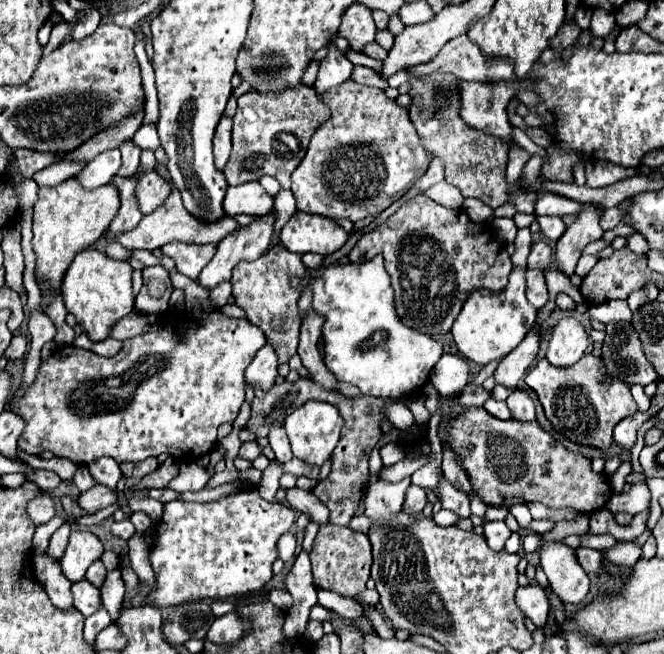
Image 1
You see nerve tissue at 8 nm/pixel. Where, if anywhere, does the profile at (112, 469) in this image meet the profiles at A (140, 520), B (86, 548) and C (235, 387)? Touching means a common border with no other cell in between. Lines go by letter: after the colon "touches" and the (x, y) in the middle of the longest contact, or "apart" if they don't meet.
A: apart
B: apart
C: touches (105, 455)

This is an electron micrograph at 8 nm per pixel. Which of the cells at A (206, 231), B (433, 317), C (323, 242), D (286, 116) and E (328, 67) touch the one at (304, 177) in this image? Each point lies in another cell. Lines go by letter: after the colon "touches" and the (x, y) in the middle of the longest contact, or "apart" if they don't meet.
A: apart
B: touches (422, 175)
C: touches (318, 213)
D: touches (311, 136)
E: touches (332, 87)

